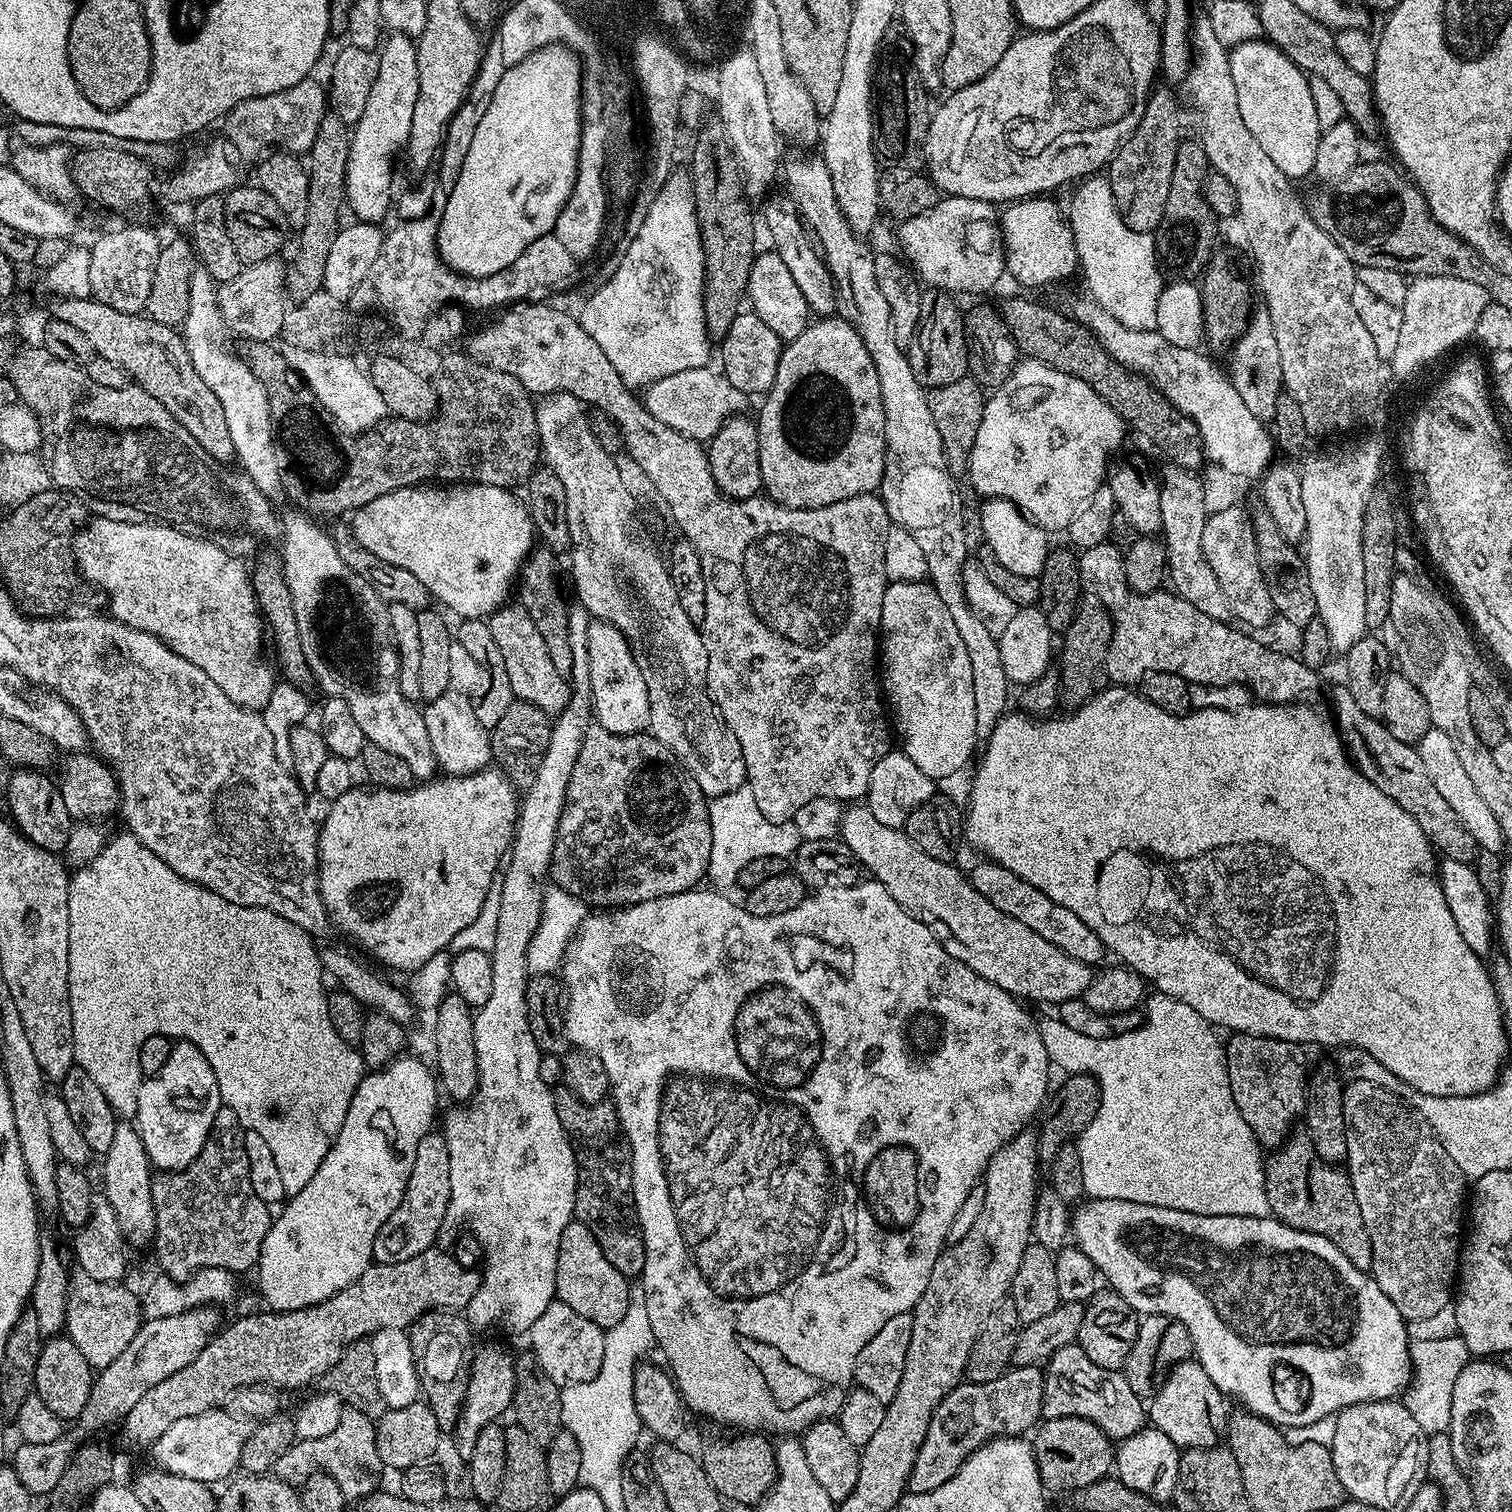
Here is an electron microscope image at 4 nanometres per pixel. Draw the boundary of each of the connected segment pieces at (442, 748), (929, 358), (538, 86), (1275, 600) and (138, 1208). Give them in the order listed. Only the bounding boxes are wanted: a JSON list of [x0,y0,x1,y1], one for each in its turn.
[[423,691,493,776],[907,287,969,390],[437,44,582,272],[1251,507,1317,628],[102,1123,156,1245]]

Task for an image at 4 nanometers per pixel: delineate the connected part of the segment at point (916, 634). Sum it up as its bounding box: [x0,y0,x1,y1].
[880,580,978,782]

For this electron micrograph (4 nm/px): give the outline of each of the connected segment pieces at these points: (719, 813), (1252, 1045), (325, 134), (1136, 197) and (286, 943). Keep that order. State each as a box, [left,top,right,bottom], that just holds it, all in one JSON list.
[[708,787,802,890],[1224,1031,1310,1150],[286,114,352,302],[1106,87,1181,234],[68,834,365,1196]]

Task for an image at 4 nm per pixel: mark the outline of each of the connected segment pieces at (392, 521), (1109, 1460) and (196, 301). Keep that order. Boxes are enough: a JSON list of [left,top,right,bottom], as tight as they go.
[[352,482,534,620],[1032,1416,1115,1491],[180,270,280,496]]

